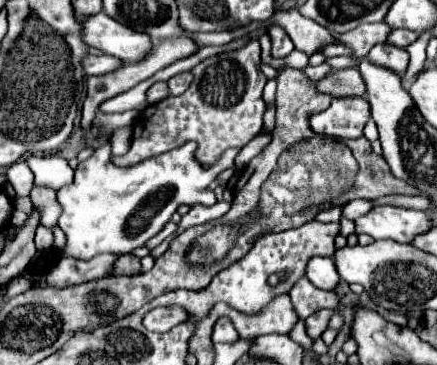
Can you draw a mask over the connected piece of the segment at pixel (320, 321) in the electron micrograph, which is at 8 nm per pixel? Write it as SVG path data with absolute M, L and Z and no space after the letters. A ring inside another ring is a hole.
M321 309L321 311L313 313L313 315L309 315L309 317L305 319L307 335L309 335L311 339L321 337L321 333L327 329L327 323L329 323L329 319L331 319L333 313L335 313L333 309Z

